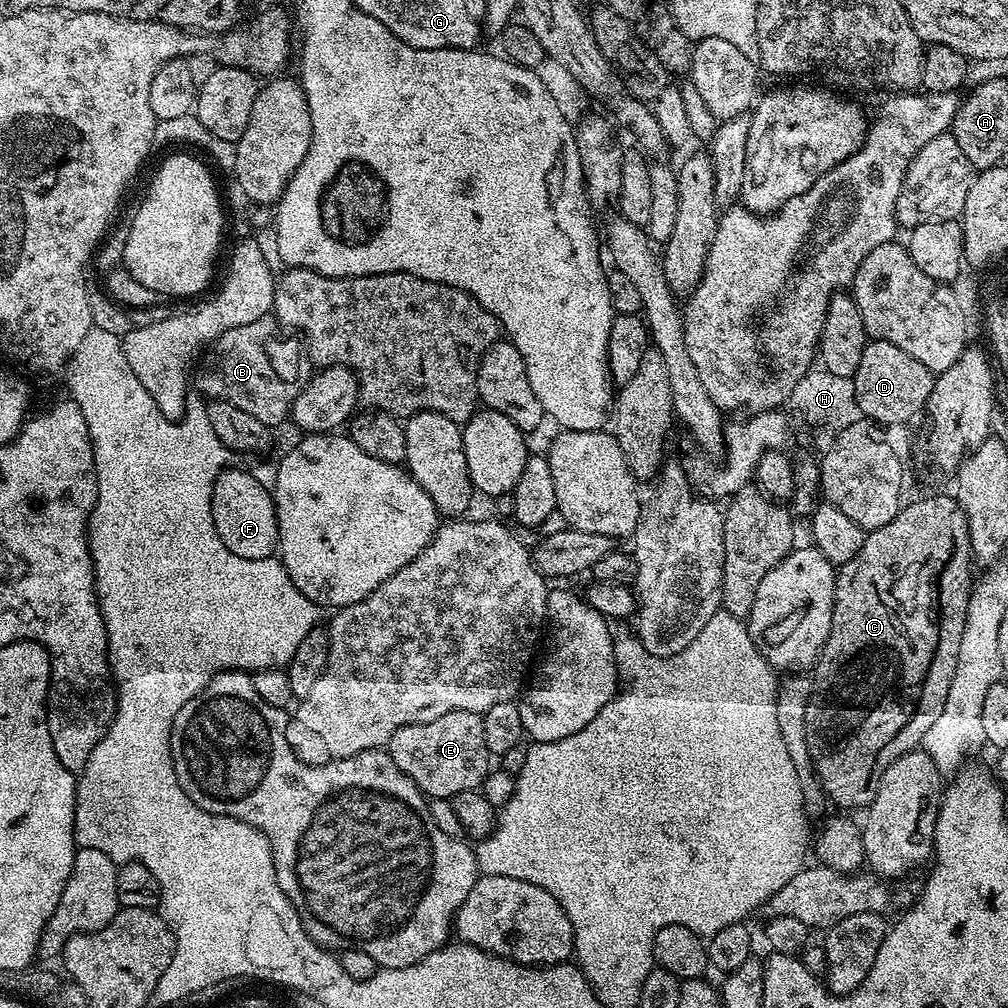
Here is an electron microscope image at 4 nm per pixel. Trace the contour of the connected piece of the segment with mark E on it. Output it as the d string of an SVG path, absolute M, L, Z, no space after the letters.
M454 710L450 714L442 714L442 718L434 718L434 722L402 726L388 739L386 750L394 766L405 772L418 785L425 797L437 800L448 800L463 792L479 789L490 771L490 757L486 750L486 742L482 738L482 715L470 710Z

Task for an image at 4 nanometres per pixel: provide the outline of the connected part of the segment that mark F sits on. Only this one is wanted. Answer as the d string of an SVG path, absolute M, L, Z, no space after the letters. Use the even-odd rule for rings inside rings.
M229 466L218 474L212 487L214 526L226 546L238 558L267 560L277 551L280 543L276 521L276 501L273 493L251 471Z

